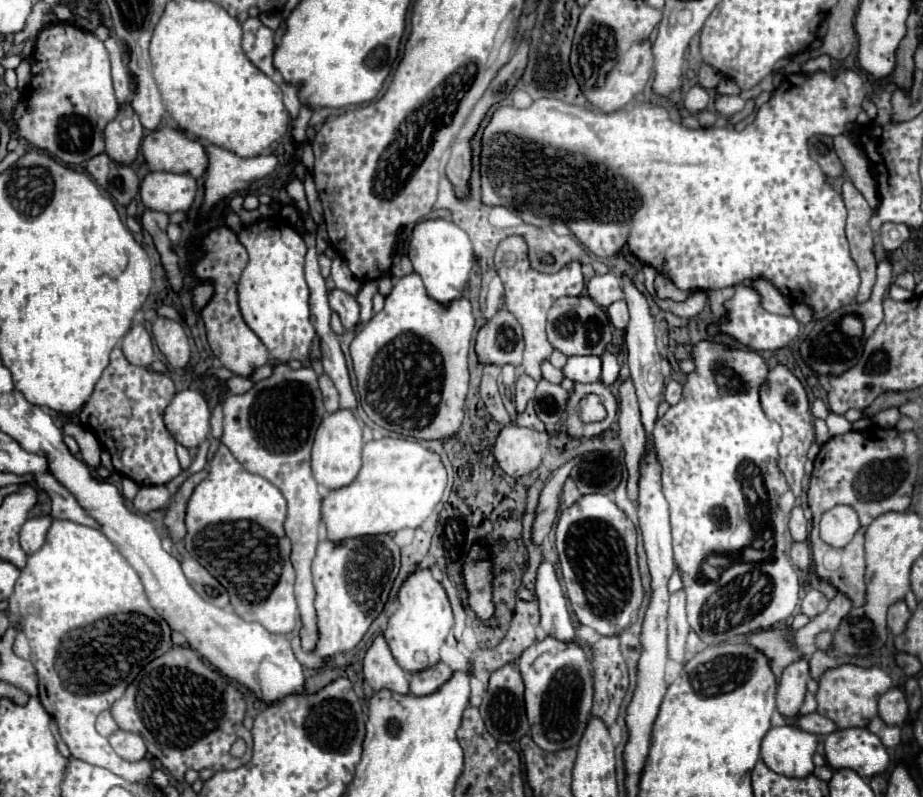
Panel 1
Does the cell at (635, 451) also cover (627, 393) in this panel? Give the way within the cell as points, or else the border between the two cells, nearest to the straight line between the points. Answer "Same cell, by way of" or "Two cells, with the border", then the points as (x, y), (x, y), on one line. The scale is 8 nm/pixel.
Same cell, by way of (634, 441)

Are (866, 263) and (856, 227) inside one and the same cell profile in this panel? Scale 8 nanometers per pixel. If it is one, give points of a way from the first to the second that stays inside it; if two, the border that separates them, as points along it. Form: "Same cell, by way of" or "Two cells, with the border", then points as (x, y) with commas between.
Same cell, by way of (861, 245)

